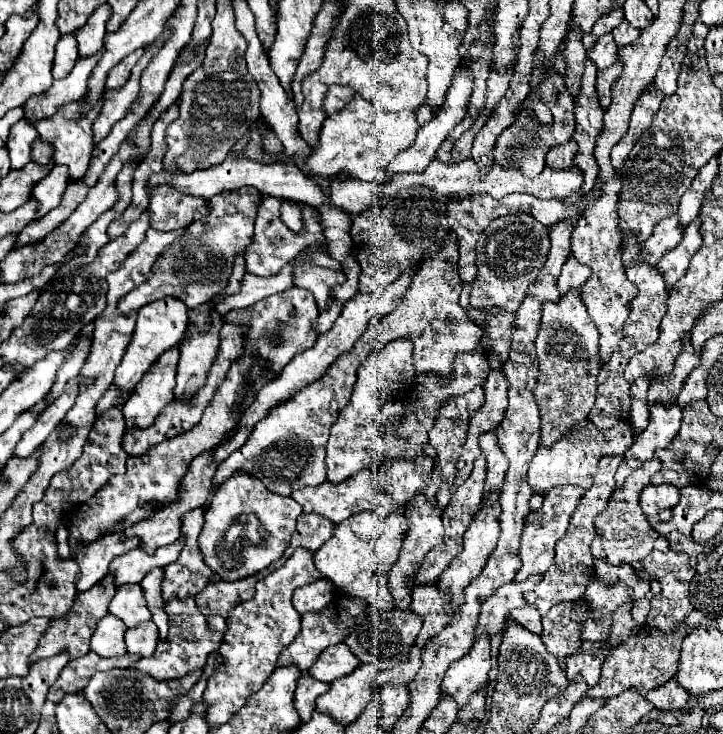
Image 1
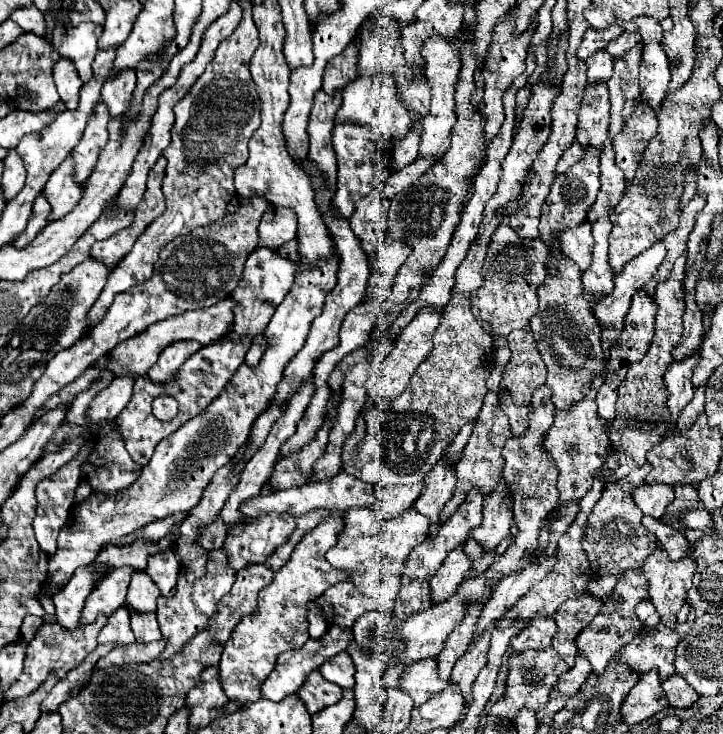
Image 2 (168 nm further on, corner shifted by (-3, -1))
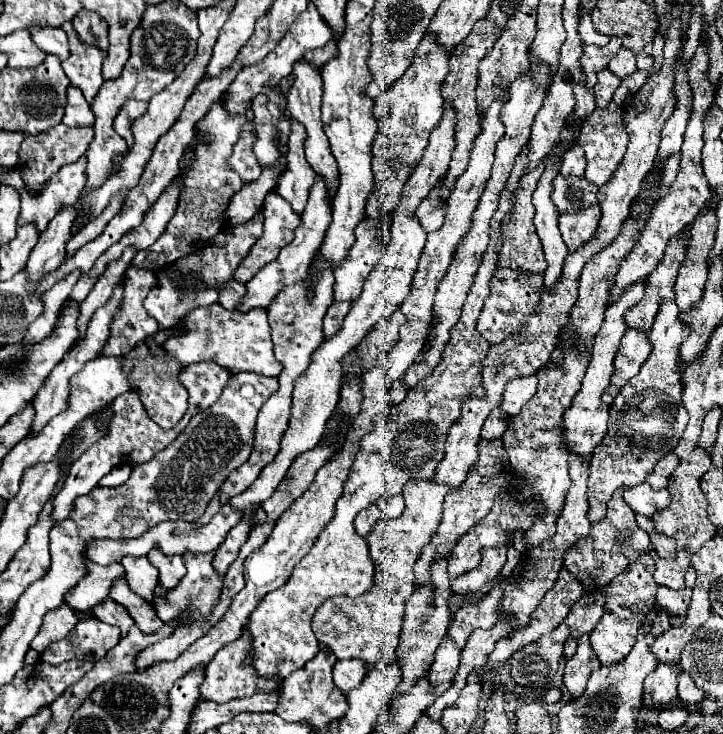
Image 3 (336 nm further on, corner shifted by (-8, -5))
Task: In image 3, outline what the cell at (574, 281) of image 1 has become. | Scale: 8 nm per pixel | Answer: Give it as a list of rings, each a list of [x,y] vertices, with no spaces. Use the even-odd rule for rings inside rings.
[[[588,206],[584,210],[576,212],[562,212],[558,218],[558,228],[562,232],[562,238],[570,252],[578,250],[578,246],[584,246],[598,226],[600,210],[598,206]]]

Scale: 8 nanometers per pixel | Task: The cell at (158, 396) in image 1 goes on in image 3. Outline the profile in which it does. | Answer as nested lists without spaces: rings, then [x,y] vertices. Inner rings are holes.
[[[220,304],[208,308],[194,308],[174,326],[178,334],[170,336],[166,344],[162,344],[172,358],[178,358],[184,366],[192,362],[216,362],[226,368],[230,374],[238,372],[256,372],[264,376],[280,376],[282,364],[272,354],[272,338],[270,324],[264,308],[254,308],[246,314],[236,314]]]

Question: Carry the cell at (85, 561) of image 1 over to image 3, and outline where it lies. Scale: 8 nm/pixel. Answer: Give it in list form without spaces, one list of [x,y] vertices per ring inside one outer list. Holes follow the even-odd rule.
[[[60,606],[56,610],[52,610],[50,614],[44,616],[40,632],[36,634],[34,642],[30,642],[30,648],[34,648],[36,652],[46,650],[46,646],[50,646],[52,642],[56,642],[58,638],[66,638],[66,634],[76,624],[78,624],[76,610],[70,610],[70,606]]]

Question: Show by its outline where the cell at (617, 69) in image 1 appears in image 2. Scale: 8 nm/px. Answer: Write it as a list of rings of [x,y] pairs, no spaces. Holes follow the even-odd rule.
[[[605,82],[585,88],[583,106],[579,110],[577,142],[583,146],[601,148],[607,140],[610,124],[609,90]]]

